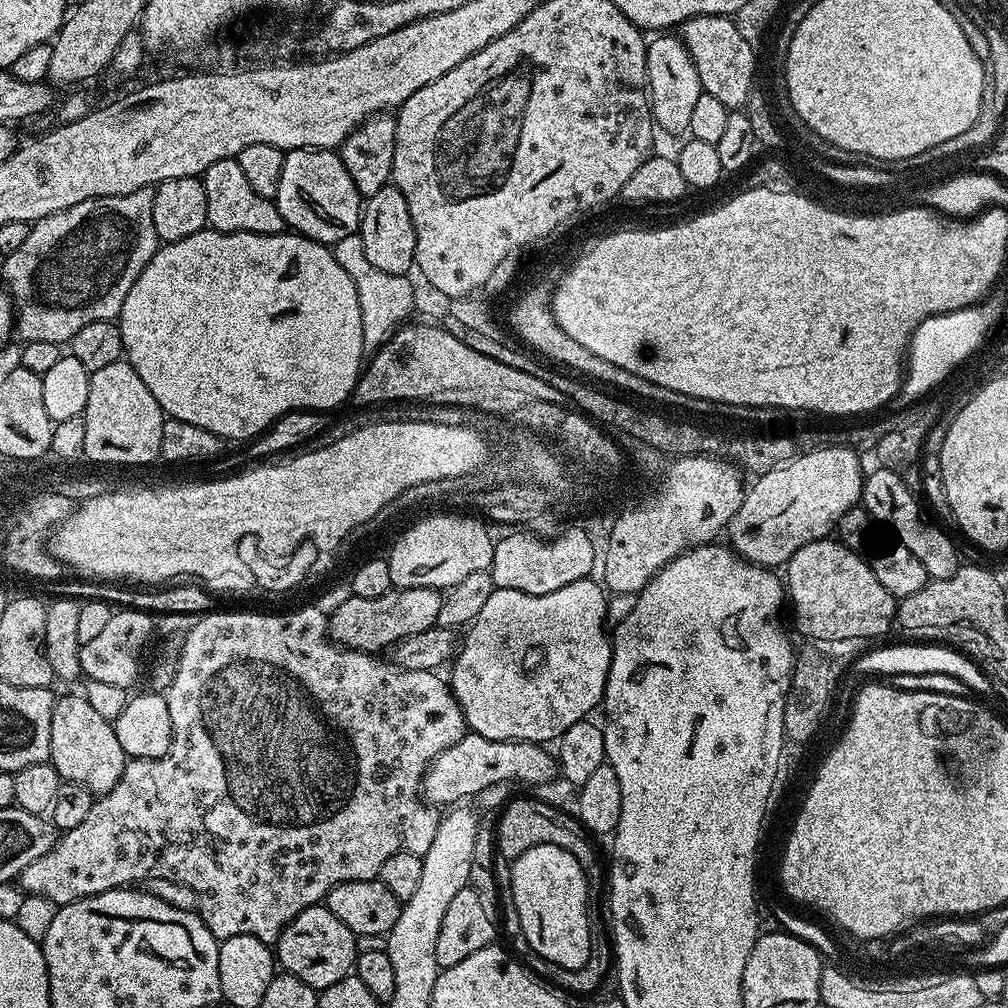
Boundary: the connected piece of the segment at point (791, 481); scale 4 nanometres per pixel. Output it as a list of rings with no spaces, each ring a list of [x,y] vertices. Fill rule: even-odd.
[[[830,444],[827,447],[813,447],[801,451],[788,464],[778,466],[766,474],[756,476],[753,484],[745,491],[744,500],[738,506],[734,518],[728,523],[726,536],[729,536],[731,547],[737,556],[750,564],[758,564],[762,568],[776,570],[787,565],[794,553],[815,540],[831,537],[837,531],[840,519],[851,508],[861,503],[864,495],[864,478],[866,468],[860,465],[861,453],[855,448]]]

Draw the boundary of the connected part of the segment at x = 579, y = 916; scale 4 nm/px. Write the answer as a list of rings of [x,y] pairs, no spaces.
[[[532,842],[512,864],[512,904],[522,922],[529,949],[543,960],[556,964],[557,969],[573,972],[590,958],[592,939],[588,925],[590,889],[580,860],[558,844]]]

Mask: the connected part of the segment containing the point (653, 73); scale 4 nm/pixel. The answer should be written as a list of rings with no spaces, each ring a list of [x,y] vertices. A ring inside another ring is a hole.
[[[656,34],[647,41],[644,49],[644,65],[648,71],[646,91],[657,129],[664,132],[688,132],[694,105],[702,91],[698,70],[686,50],[684,41],[676,34]]]

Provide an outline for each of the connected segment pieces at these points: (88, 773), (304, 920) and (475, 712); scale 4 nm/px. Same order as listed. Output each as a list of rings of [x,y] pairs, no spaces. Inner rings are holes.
[[[83,694],[64,696],[55,701],[50,718],[50,762],[58,770],[61,781],[84,786],[93,794],[114,790],[126,757],[113,721],[101,718],[86,702]]]
[[[319,903],[302,910],[302,914],[285,926],[274,945],[274,955],[287,975],[306,982],[306,986],[323,990],[334,986],[334,982],[342,982],[342,978],[353,971],[358,955],[356,938],[340,919],[334,918],[334,914]]]
[[[596,578],[570,582],[570,586],[562,586],[562,590],[554,590],[550,594],[522,594],[522,590],[493,587],[490,599],[482,605],[478,618],[473,620],[467,629],[468,637],[465,640],[463,637],[462,647],[455,653],[454,663],[451,665],[453,668],[450,687],[464,715],[465,725],[482,738],[525,740],[527,744],[544,744],[549,742],[548,740],[559,741],[560,735],[570,730],[574,722],[591,717],[593,715],[591,712],[601,707],[606,690],[606,678],[612,661],[612,642],[609,633],[607,631],[604,633],[604,615],[608,612],[607,598],[609,599],[603,583]]]

